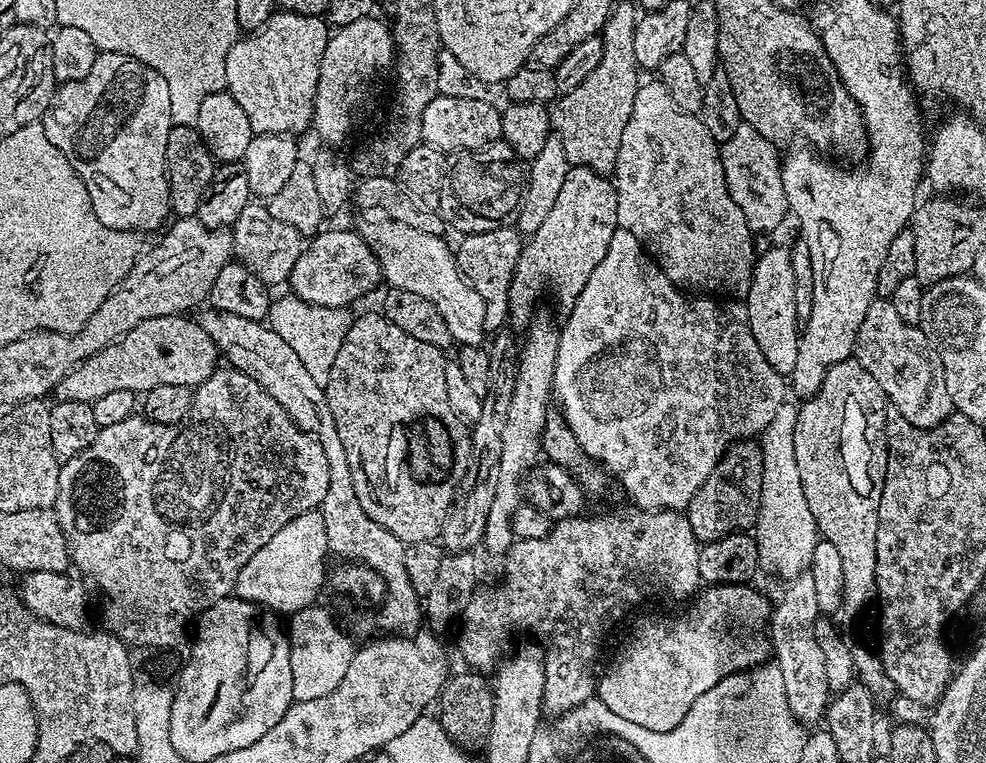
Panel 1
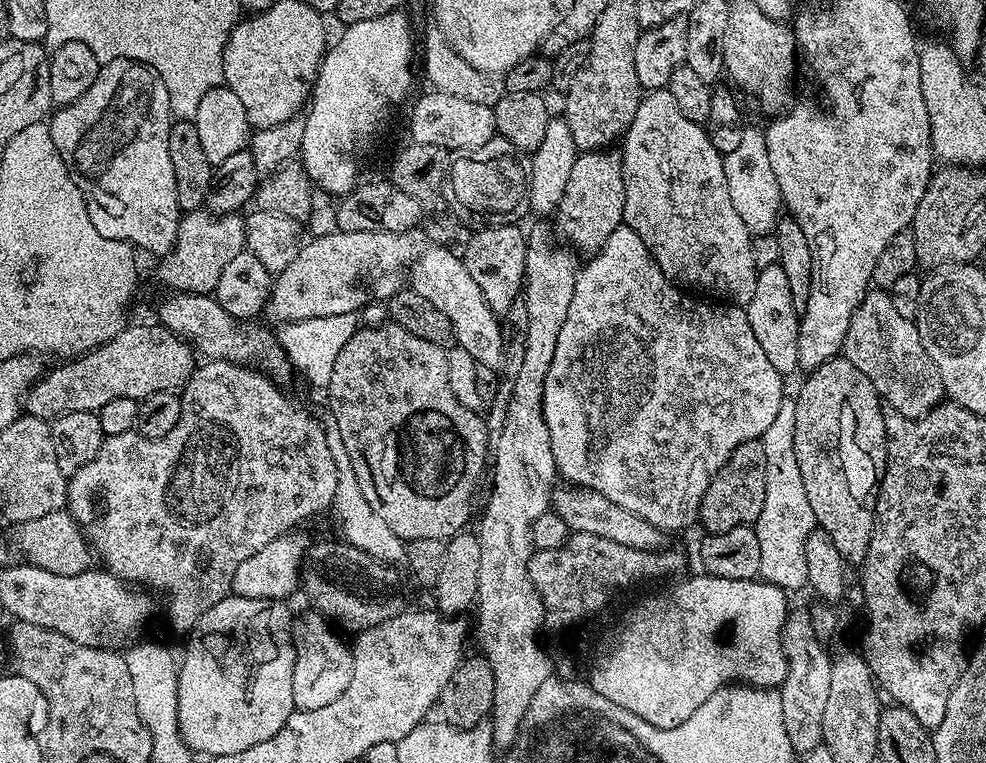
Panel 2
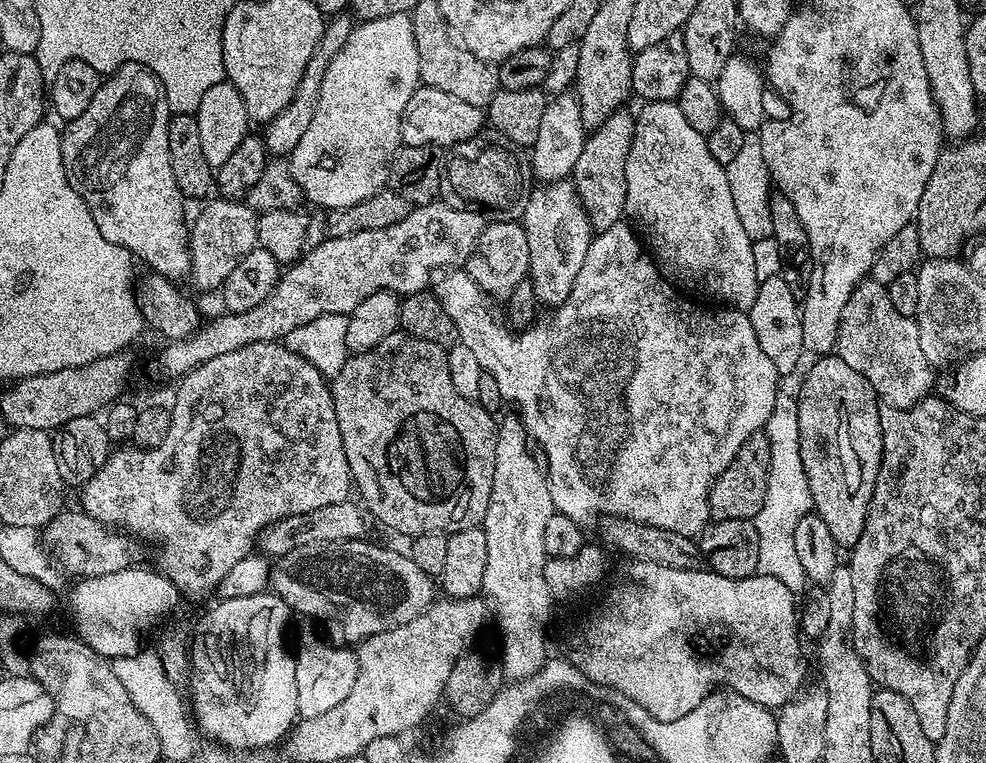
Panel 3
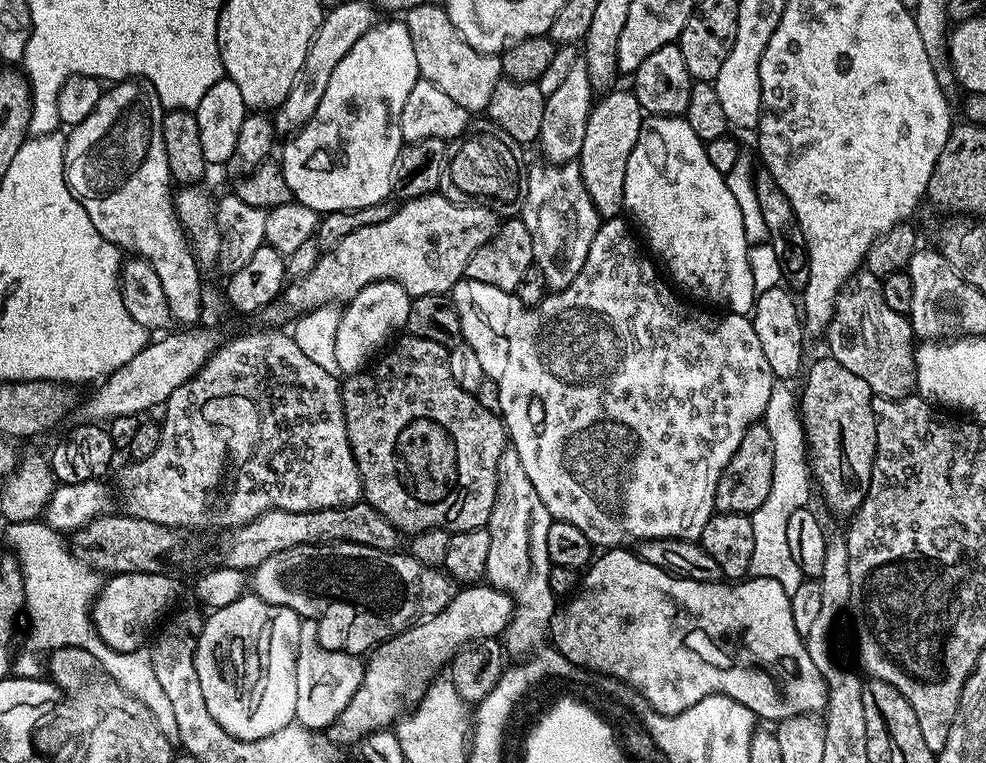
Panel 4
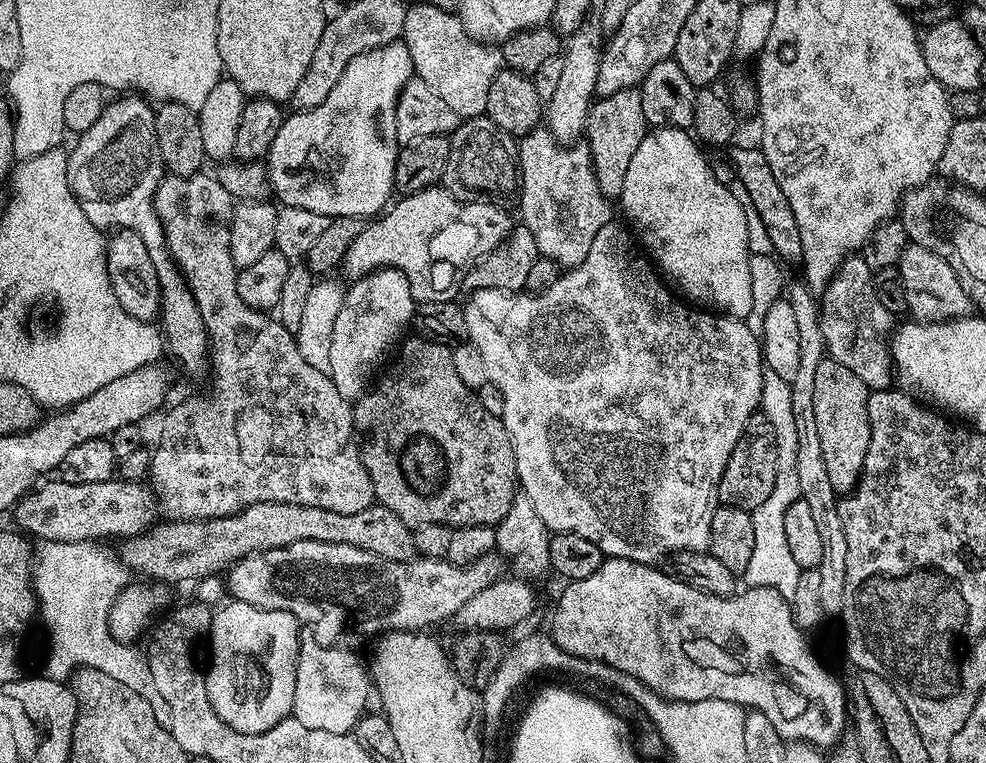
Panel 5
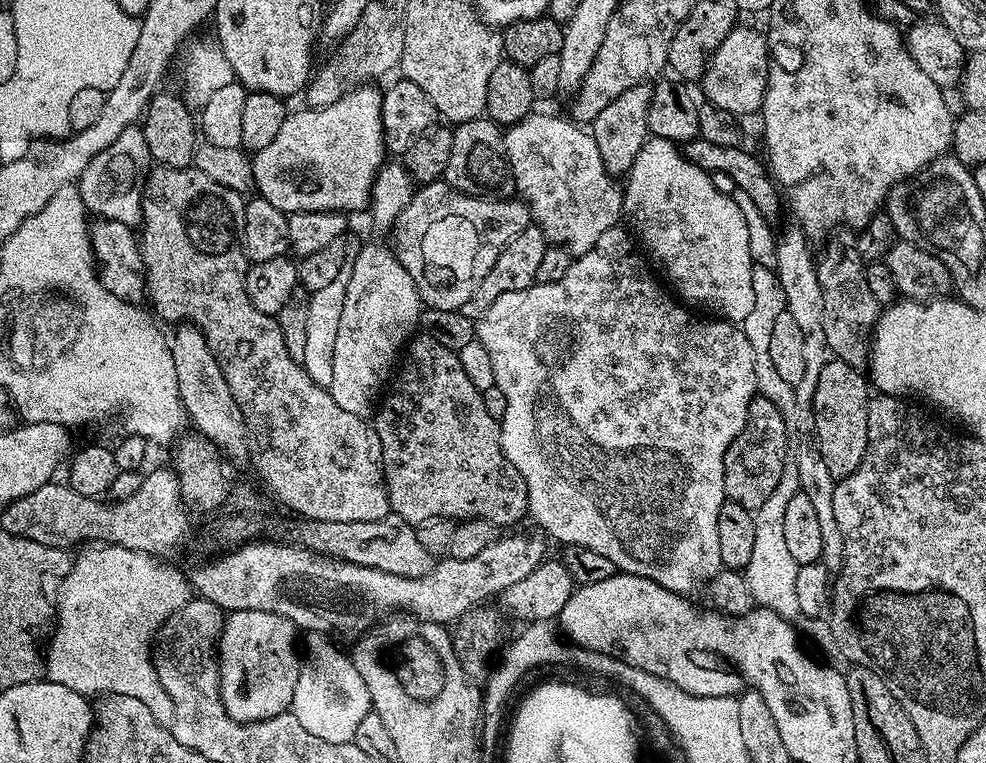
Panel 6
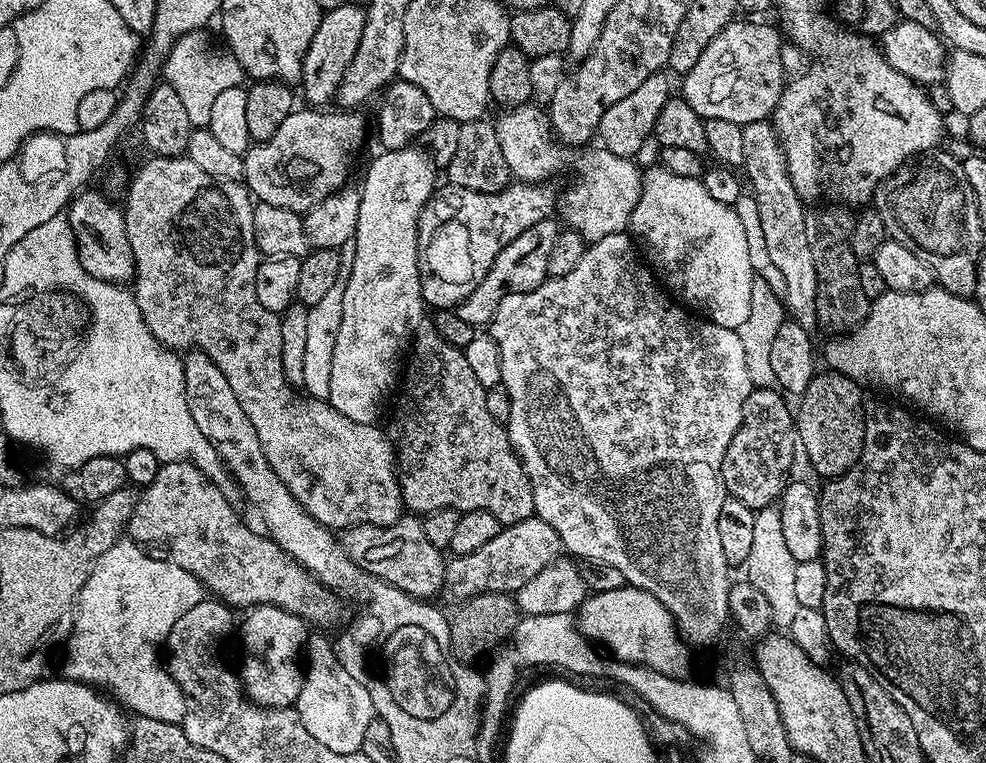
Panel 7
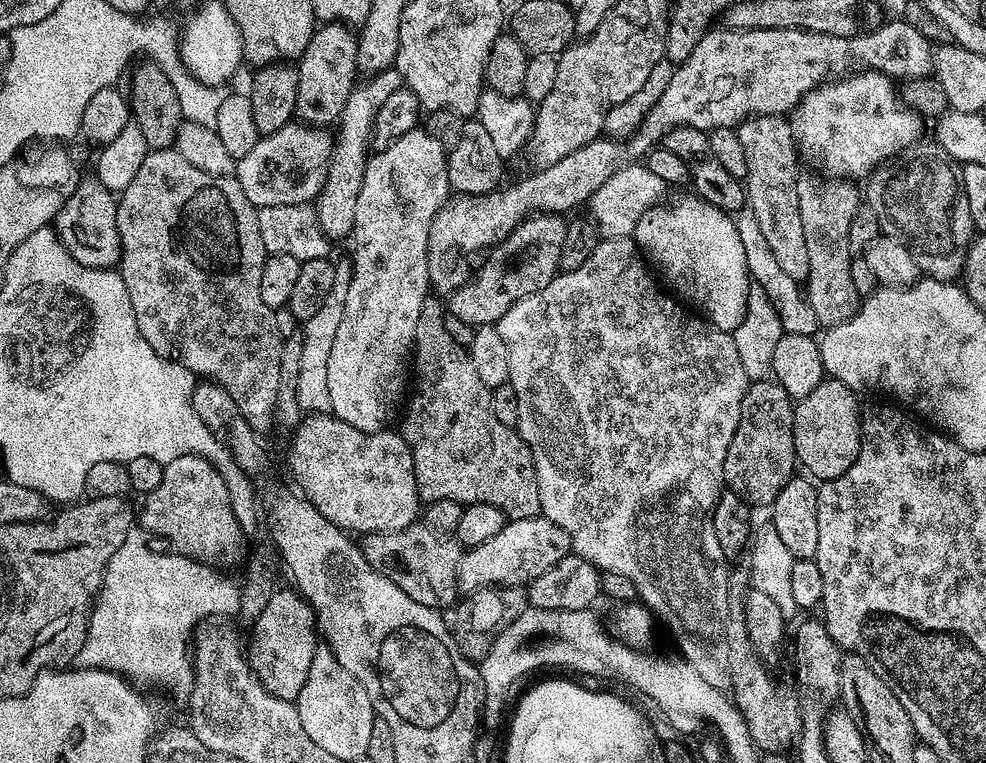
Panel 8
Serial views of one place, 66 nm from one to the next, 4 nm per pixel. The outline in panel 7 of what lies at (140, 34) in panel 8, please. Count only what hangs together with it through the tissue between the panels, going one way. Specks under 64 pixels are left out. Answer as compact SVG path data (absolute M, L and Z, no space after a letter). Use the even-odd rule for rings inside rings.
M195 28L176 40L165 56L162 69L165 83L172 85L177 91L178 98L181 99L194 128L207 127L214 99L223 90L242 86L245 79L245 74L236 59L230 54L222 56L213 52L207 32L207 29Z

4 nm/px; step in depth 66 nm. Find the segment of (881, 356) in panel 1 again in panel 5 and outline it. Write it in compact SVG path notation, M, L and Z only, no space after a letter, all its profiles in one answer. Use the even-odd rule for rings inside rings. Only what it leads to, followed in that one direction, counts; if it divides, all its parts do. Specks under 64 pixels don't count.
M863 255L845 256L828 281L820 300L820 325L827 355L842 362L870 390L889 387L894 380L890 337L894 331L893 313L878 302L874 294L874 270L866 266Z

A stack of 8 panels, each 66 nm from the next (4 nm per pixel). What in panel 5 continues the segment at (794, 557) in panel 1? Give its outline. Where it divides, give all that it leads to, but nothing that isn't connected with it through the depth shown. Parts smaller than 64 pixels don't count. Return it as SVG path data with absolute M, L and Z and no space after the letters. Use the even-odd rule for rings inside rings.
M765 371L759 411L764 413L770 426L774 426L774 440L778 442L778 478L774 478L774 490L770 490L766 502L751 512L754 522L754 555L750 557L750 566L746 566L742 580L749 588L778 590L784 600L791 602L801 568L798 562L794 562L794 554L790 554L790 542L786 542L786 510L790 510L795 500L800 499L796 469L798 430L794 423L789 381Z

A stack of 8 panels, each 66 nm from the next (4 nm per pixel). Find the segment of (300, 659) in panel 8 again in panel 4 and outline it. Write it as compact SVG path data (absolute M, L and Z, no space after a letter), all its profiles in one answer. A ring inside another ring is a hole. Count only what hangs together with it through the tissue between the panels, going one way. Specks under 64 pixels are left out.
M254 594L240 596L234 602L230 602L230 606L222 606L207 613L202 626L202 634L198 638L194 666L198 670L198 682L202 686L202 698L206 698L206 710L210 710L210 718L214 718L214 722L218 722L218 726L222 726L222 730L226 730L226 734L230 734L239 740L257 740L258 738L266 738L266 734L274 734L274 730L282 730L286 725L295 721L296 707L298 706L296 655L302 639L300 624L302 624L302 618L294 610L290 610L286 606L274 606Z

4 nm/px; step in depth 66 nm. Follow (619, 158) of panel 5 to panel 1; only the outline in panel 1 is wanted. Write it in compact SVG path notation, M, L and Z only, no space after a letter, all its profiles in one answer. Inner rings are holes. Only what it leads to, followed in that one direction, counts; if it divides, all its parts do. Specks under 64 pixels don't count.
M569 167L566 182L562 182L562 190L558 190L558 199L550 214L542 226L527 237L516 259L508 295L509 317L527 325L537 307L540 291L548 287L556 288L556 300L564 310L575 306L586 282L590 282L590 274L594 274L594 266L606 258L610 238L614 238L619 227L615 183L592 168Z

